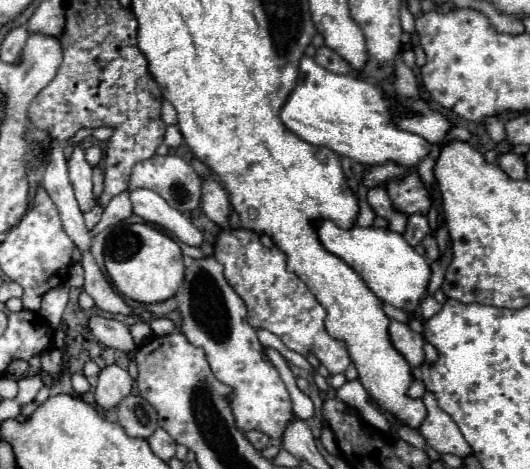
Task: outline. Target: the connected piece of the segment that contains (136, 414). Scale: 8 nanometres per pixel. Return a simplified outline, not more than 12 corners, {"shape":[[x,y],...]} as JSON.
{"shape":[[140,394],[118,406],[128,436],[148,438],[158,428],[156,410]]}

